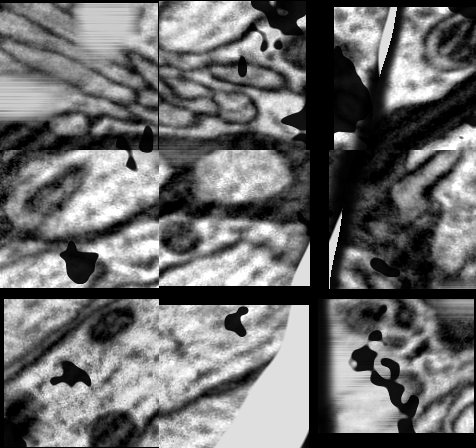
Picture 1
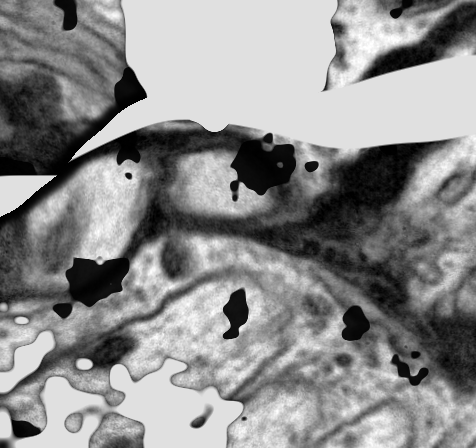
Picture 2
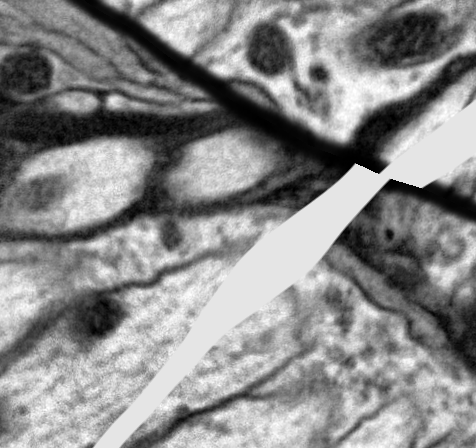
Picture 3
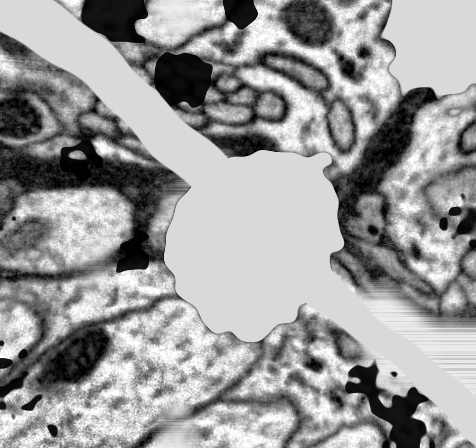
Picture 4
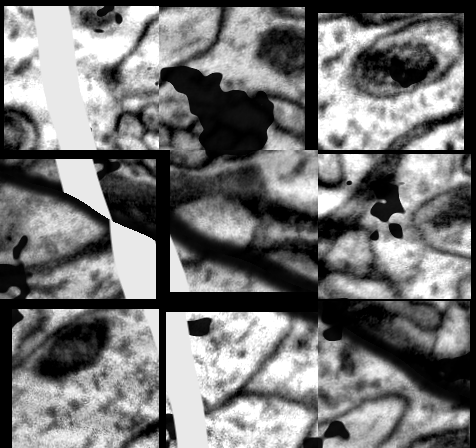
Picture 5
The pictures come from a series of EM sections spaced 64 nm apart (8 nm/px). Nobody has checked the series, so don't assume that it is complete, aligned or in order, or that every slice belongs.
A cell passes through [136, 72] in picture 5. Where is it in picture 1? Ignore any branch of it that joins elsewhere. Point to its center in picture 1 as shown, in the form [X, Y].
[221, 13]

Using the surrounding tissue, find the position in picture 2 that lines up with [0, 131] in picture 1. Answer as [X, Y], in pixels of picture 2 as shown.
[33, 132]

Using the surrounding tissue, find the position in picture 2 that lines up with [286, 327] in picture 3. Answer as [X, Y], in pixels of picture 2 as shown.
[258, 327]

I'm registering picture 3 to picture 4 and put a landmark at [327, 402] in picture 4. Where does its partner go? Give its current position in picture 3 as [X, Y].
[349, 396]

